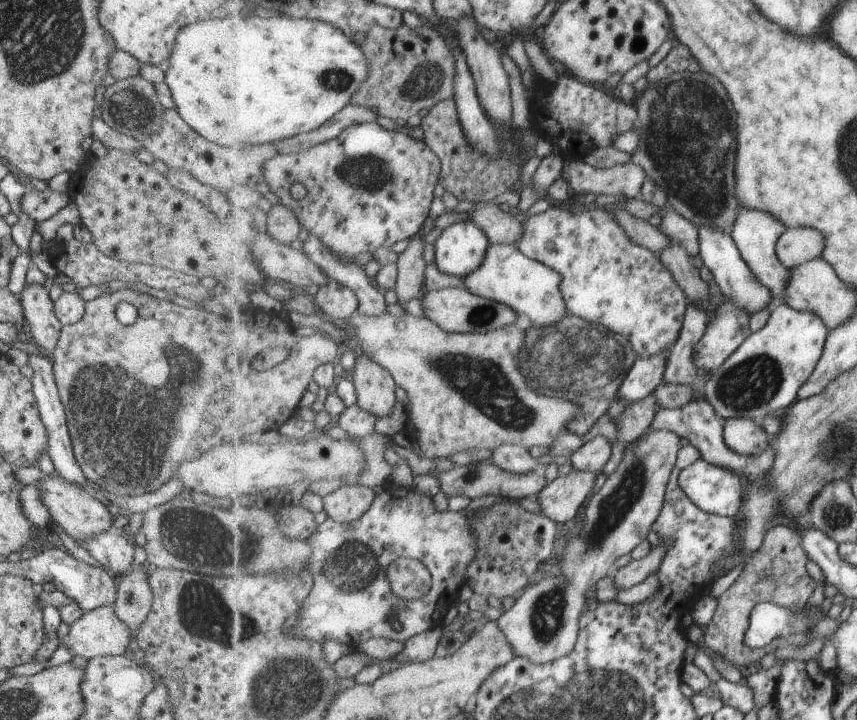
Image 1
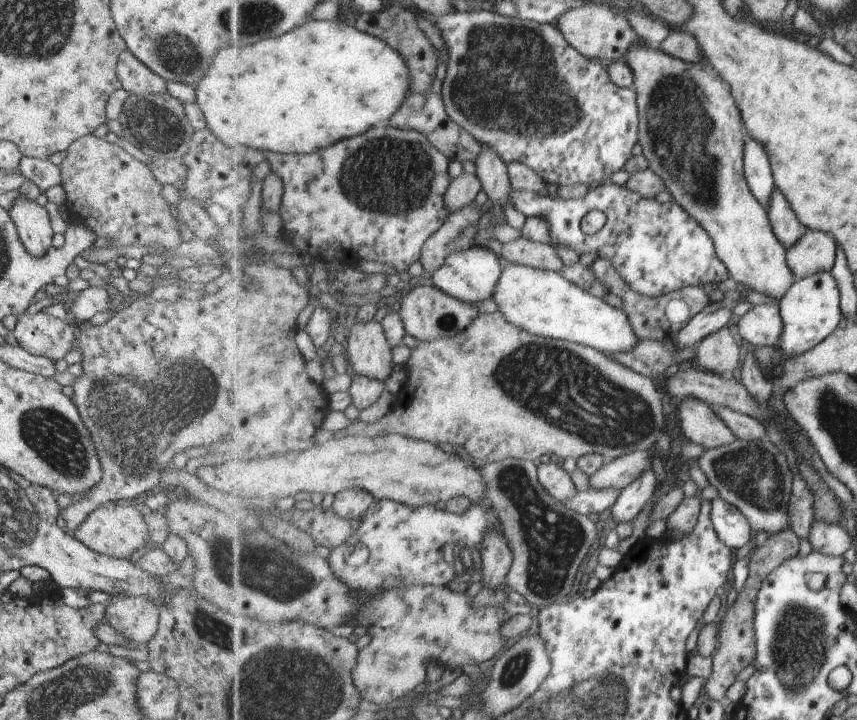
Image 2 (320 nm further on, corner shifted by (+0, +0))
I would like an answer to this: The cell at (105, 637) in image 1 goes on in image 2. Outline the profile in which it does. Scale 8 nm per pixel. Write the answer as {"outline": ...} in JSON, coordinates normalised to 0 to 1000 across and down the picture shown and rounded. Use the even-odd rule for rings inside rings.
{"outline":[[[134,826],[130,828],[130,833],[130,838],[121,847],[121,858],[127,869],[142,881],[151,892],[160,894],[160,900],[165,900],[167,894],[173,894],[175,886],[180,883],[181,875],[184,874],[186,844],[167,829]]]}

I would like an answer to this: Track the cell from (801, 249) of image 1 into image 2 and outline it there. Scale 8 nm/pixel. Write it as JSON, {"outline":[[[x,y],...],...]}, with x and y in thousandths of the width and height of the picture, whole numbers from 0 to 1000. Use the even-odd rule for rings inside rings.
{"outline":[[[944,318],[926,343],[918,346],[918,364],[931,388],[967,378],[974,369],[977,338],[964,321]]]}

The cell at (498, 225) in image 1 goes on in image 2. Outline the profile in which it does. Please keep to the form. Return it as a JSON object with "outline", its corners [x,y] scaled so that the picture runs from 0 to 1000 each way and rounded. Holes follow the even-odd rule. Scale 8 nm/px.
{"outline":[[[610,328],[586,340],[586,356],[594,365],[624,371],[625,374],[655,379],[657,361],[643,338],[618,335]]]}

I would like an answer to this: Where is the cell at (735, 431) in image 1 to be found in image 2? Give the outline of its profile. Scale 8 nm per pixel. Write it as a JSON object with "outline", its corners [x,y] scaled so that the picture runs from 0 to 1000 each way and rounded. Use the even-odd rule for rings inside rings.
{"outline":[[[804,550],[791,557],[795,603],[824,624],[852,618],[860,611],[853,593],[820,554]]]}

